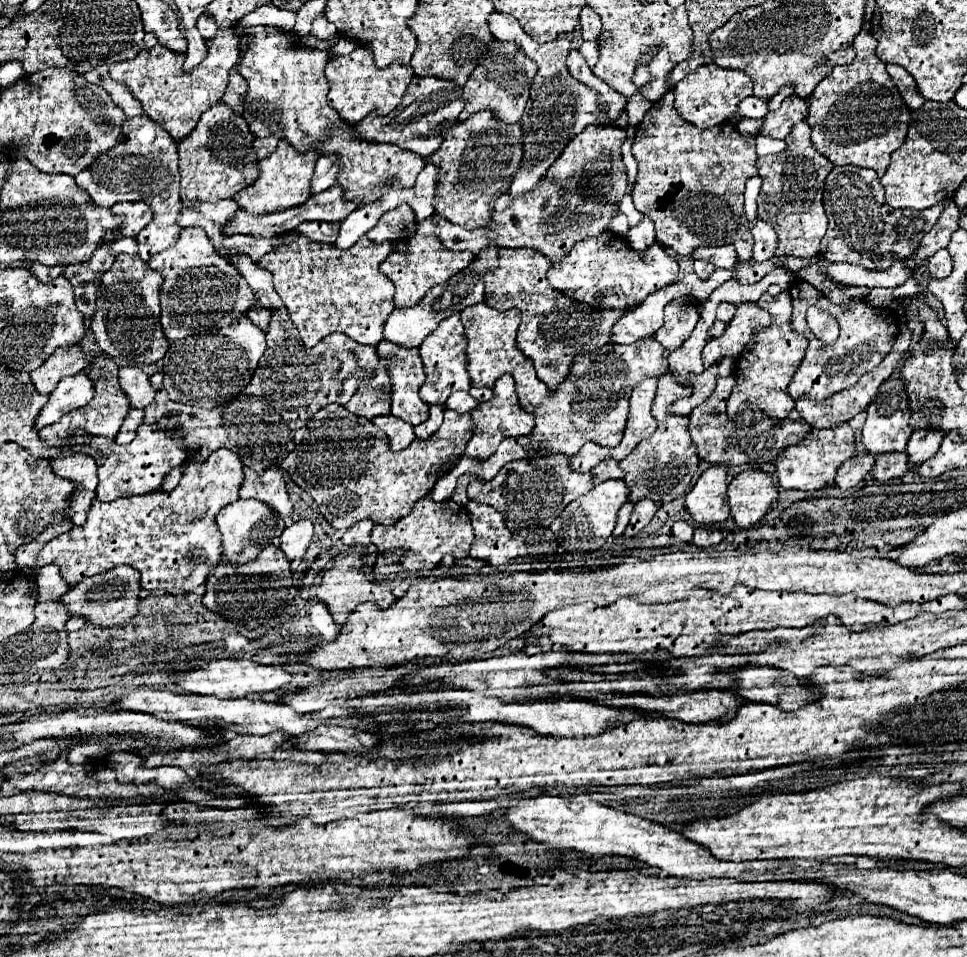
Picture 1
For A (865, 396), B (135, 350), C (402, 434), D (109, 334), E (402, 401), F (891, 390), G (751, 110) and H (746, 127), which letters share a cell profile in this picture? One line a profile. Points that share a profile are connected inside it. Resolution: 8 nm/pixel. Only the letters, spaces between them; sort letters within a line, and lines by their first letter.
A
B D
C
E
F
G
H

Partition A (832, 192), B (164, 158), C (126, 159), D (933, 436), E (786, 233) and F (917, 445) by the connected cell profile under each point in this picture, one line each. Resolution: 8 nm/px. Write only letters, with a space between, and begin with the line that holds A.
A
B C
D F
E

